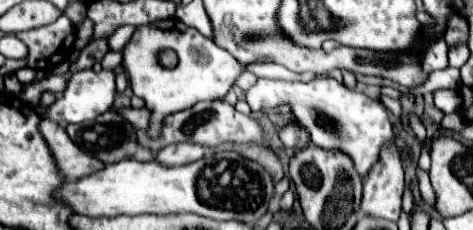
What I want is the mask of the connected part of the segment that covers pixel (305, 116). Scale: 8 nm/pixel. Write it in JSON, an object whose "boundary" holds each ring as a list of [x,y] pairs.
{"boundary":[[[325,75],[325,77],[315,77],[313,81],[283,81],[283,79],[257,79],[257,83],[245,93],[247,103],[251,105],[253,113],[271,113],[275,109],[287,109],[293,113],[293,117],[309,131],[311,141],[327,151],[341,151],[351,157],[355,171],[359,173],[361,179],[367,177],[367,173],[379,163],[381,151],[385,145],[391,145],[393,141],[393,123],[387,107],[381,101],[375,101],[367,97],[365,93],[347,89],[343,83],[339,83],[335,77]]]}

